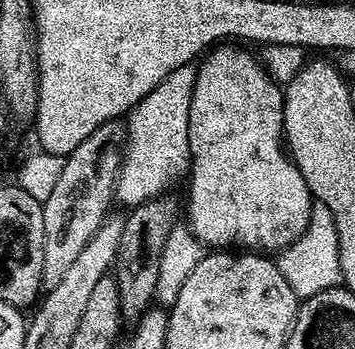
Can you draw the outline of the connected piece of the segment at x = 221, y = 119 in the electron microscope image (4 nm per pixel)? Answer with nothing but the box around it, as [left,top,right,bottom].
[186,43,314,255]

